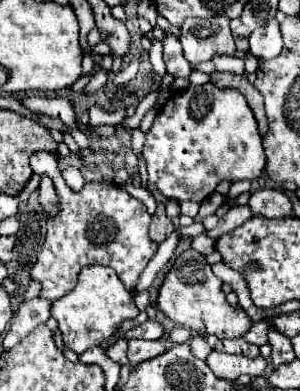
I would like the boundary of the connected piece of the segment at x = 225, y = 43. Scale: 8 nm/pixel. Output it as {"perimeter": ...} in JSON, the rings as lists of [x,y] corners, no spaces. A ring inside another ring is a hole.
{"perimeter":[[[227,16],[213,18],[187,18],[181,26],[179,42],[187,62],[193,66],[209,62],[215,56],[235,56],[235,38],[229,28]]]}

